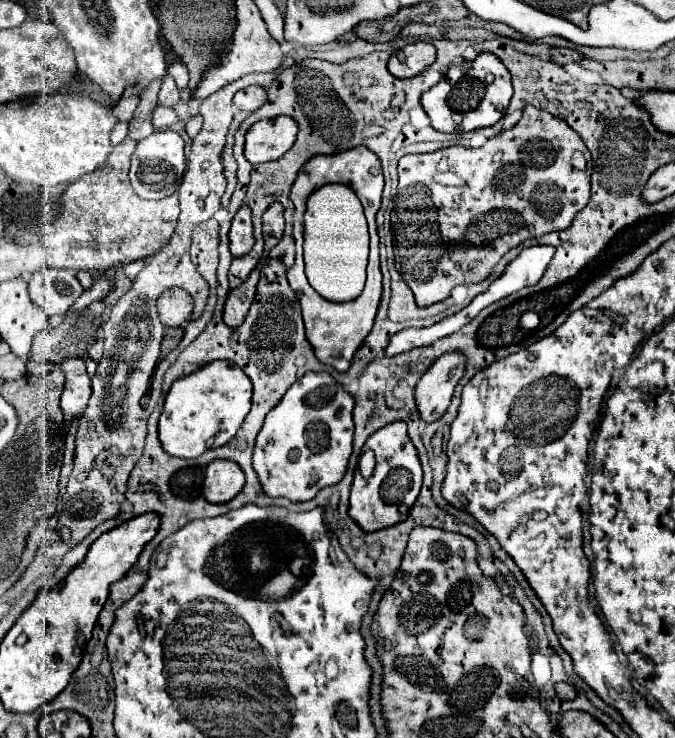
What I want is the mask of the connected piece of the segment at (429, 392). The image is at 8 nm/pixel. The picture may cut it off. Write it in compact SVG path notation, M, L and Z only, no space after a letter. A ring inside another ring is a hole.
M452 351L436 359L434 365L430 365L428 371L420 377L414 389L414 399L418 415L424 423L434 423L446 413L452 399L452 391L462 375L464 357Z

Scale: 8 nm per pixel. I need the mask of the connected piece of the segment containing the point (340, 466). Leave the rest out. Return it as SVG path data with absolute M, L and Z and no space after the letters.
M306 373L266 415L254 445L252 467L268 497L286 497L294 503L308 501L324 487L336 485L352 453L354 399L330 373Z

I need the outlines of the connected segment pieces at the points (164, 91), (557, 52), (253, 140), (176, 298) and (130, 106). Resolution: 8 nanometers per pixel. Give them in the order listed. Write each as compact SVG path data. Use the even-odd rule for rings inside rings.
M170 75L162 77L162 89L160 89L160 93L158 93L158 101L160 101L160 105L164 105L164 107L174 107L174 105L180 101L178 87L176 87L176 83L172 81Z
M556 47L556 49L550 49L550 59L556 63L556 65L566 65L566 63L572 63L572 61L580 61L582 57L572 51L572 49L562 49L562 47Z
M288 115L262 119L246 133L246 159L252 165L276 161L290 151L298 135L298 123ZM288 123L288 129L282 125Z
M166 289L158 297L158 317L166 327L180 327L184 321L190 319L192 313L192 297L184 289Z
M138 97L120 99L112 111L116 113L116 117L118 117L120 121L130 121L130 119L132 119L132 113L134 113L134 109L136 109L136 105L138 105L138 101L140 101Z

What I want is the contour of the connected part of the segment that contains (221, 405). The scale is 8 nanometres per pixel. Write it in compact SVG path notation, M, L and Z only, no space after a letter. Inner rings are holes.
M212 361L206 367L186 375L184 379L176 379L172 383L172 387L166 395L166 401L164 401L160 423L158 423L160 443L166 453L170 453L174 457L182 457L182 459L194 459L208 449L222 447L240 429L244 417L250 411L250 403L252 403L252 383L250 383L248 375L230 361Z

